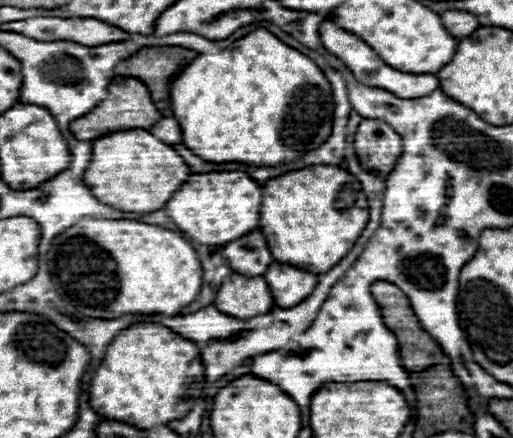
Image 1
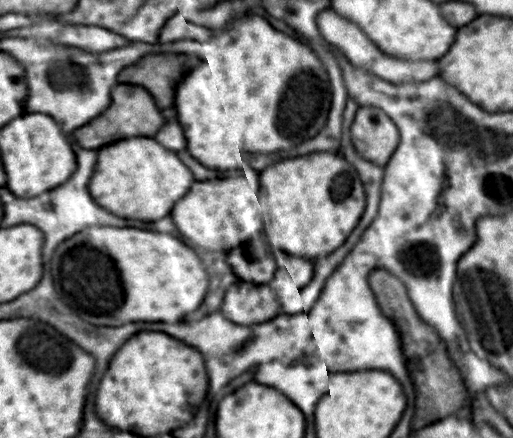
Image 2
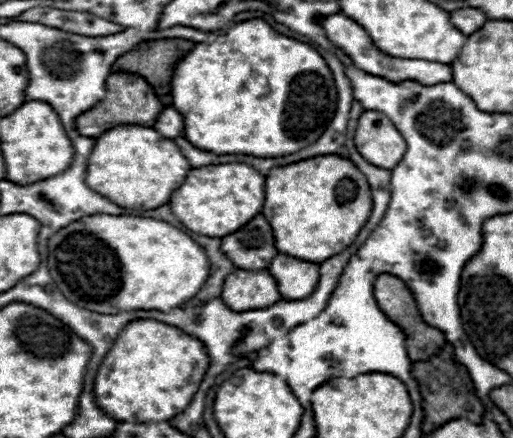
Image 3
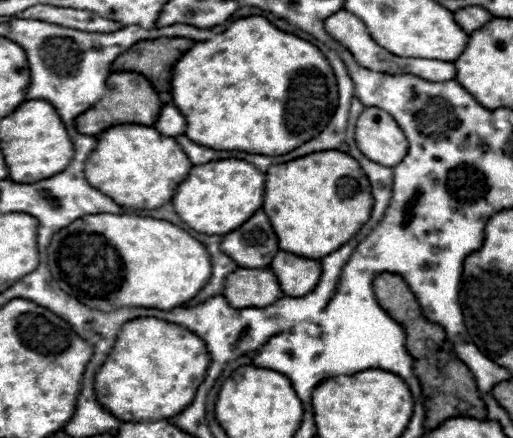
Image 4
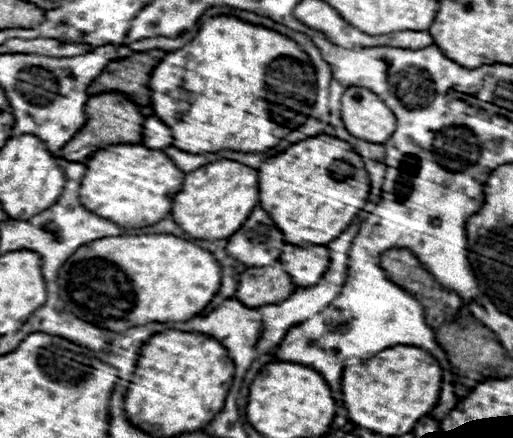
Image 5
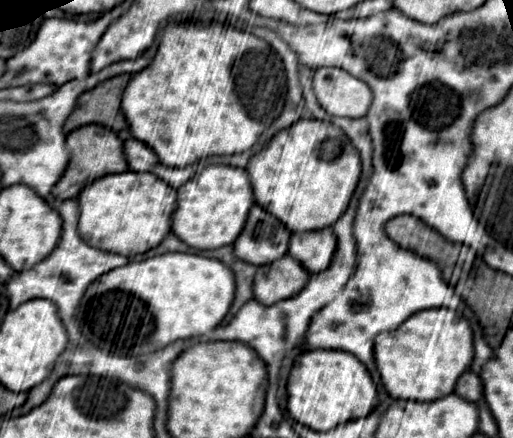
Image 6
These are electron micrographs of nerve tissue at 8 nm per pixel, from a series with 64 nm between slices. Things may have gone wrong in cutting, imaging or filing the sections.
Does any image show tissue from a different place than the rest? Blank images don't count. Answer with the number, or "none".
none

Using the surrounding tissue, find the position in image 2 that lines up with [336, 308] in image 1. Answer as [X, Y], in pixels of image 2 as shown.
[332, 299]

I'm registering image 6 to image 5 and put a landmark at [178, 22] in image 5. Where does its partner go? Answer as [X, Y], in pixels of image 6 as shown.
[138, 44]

